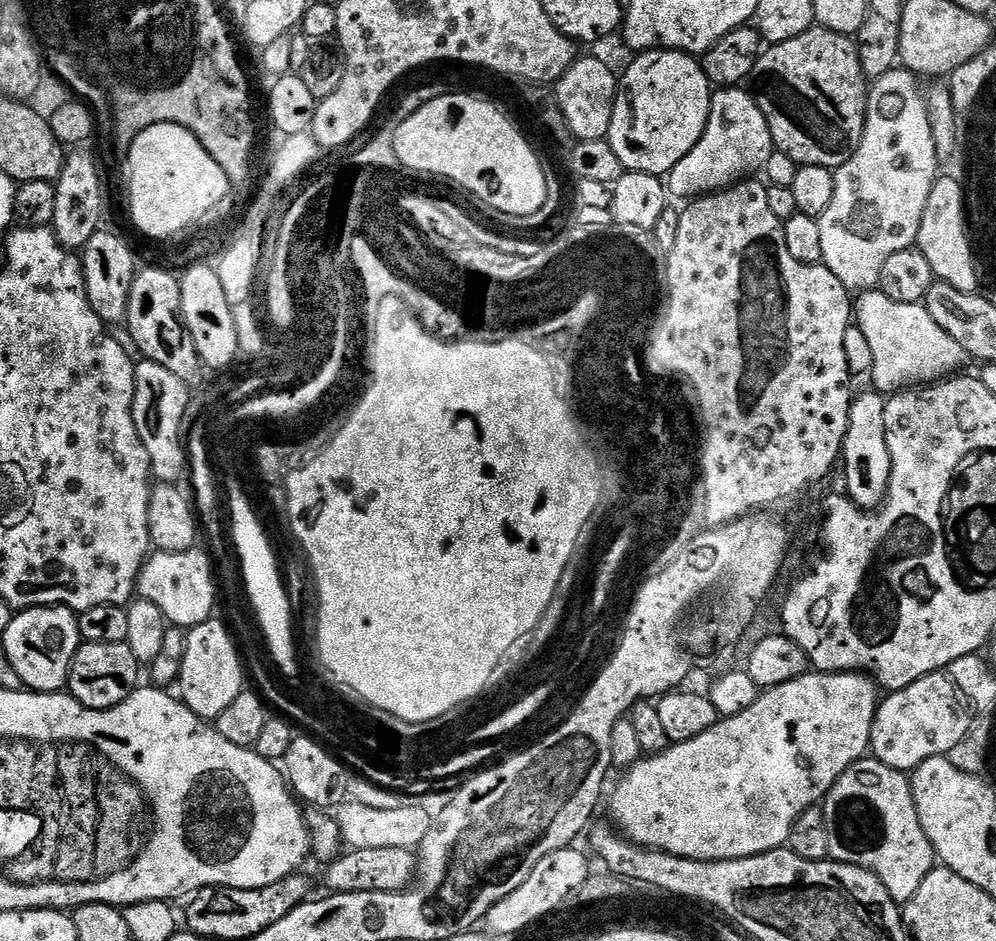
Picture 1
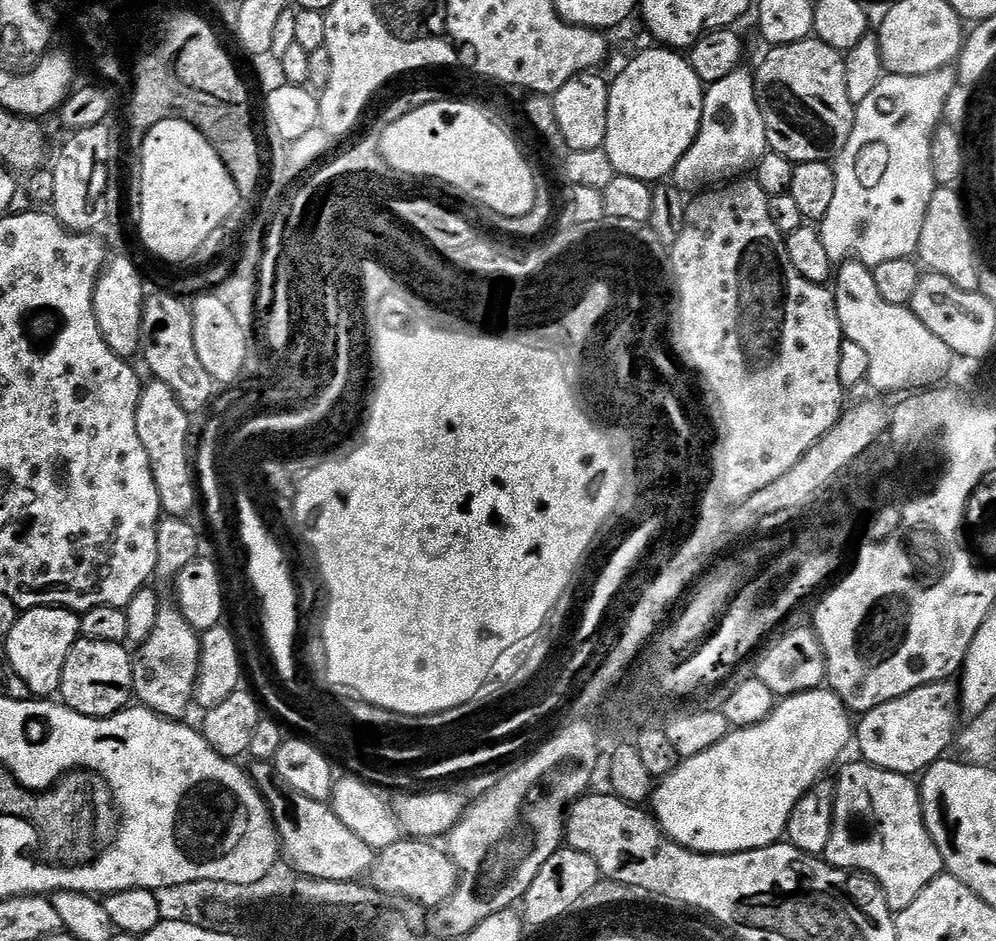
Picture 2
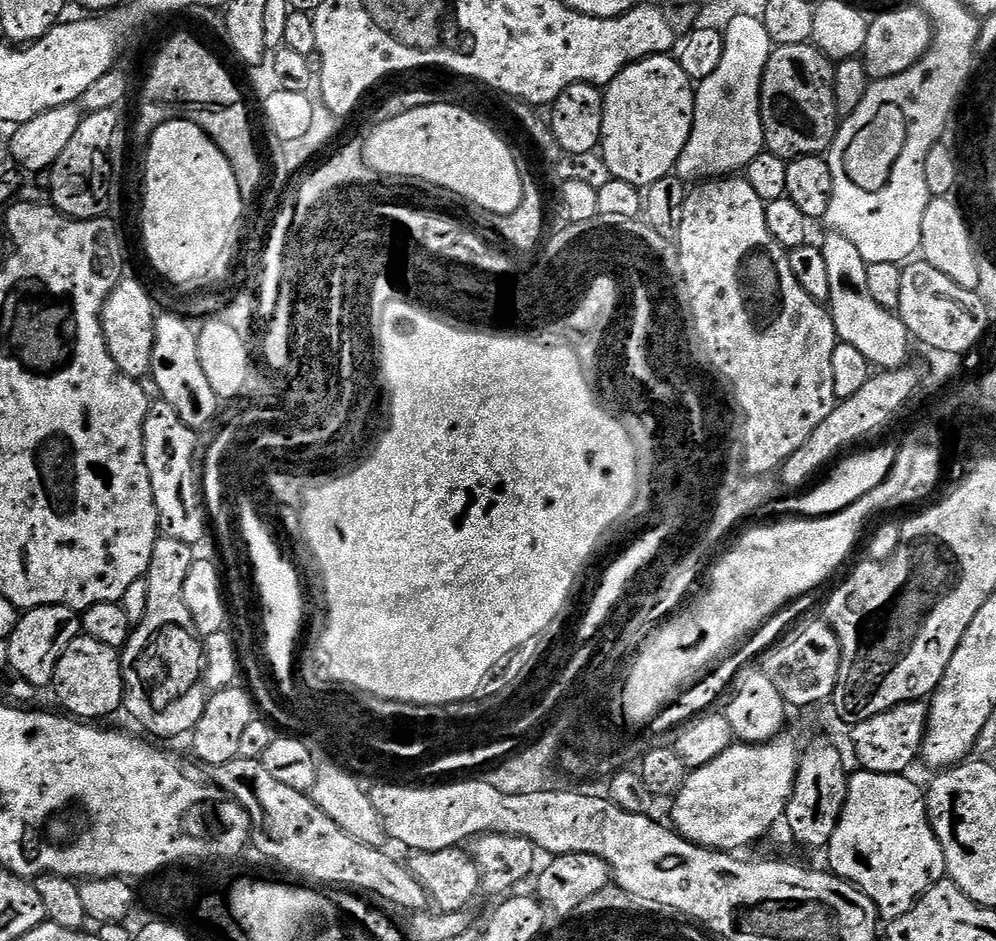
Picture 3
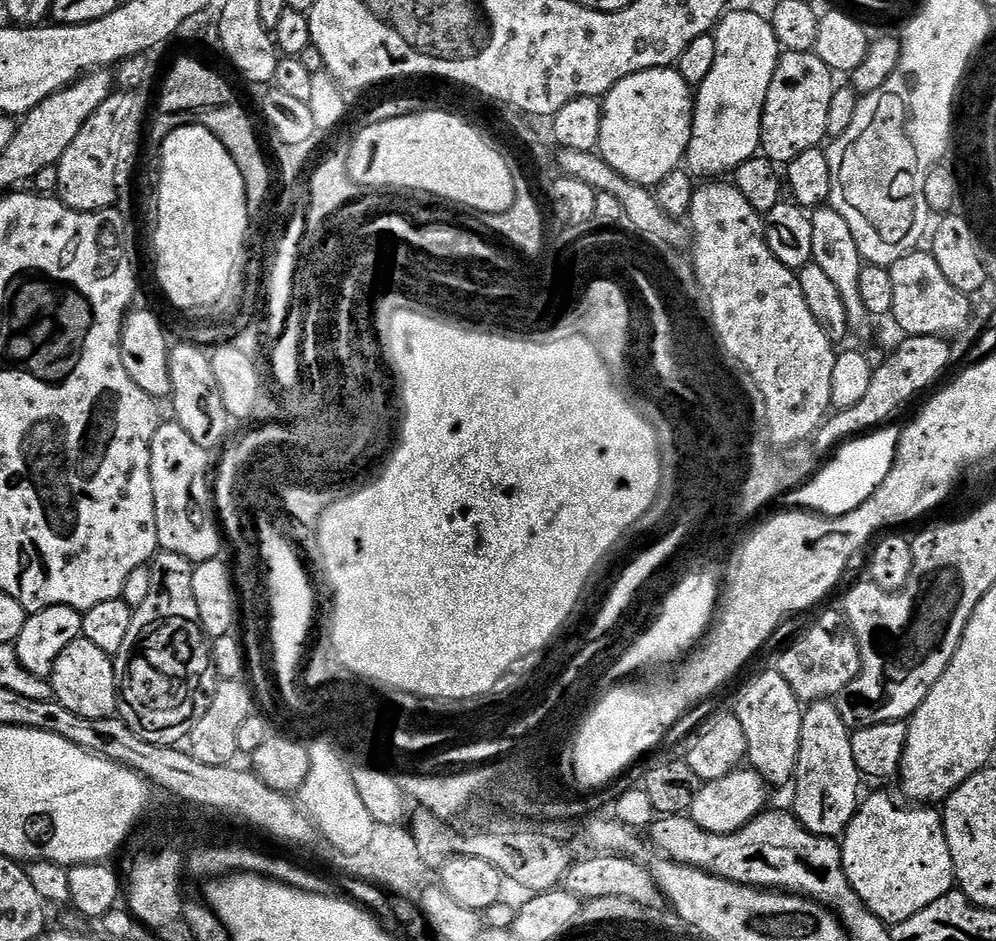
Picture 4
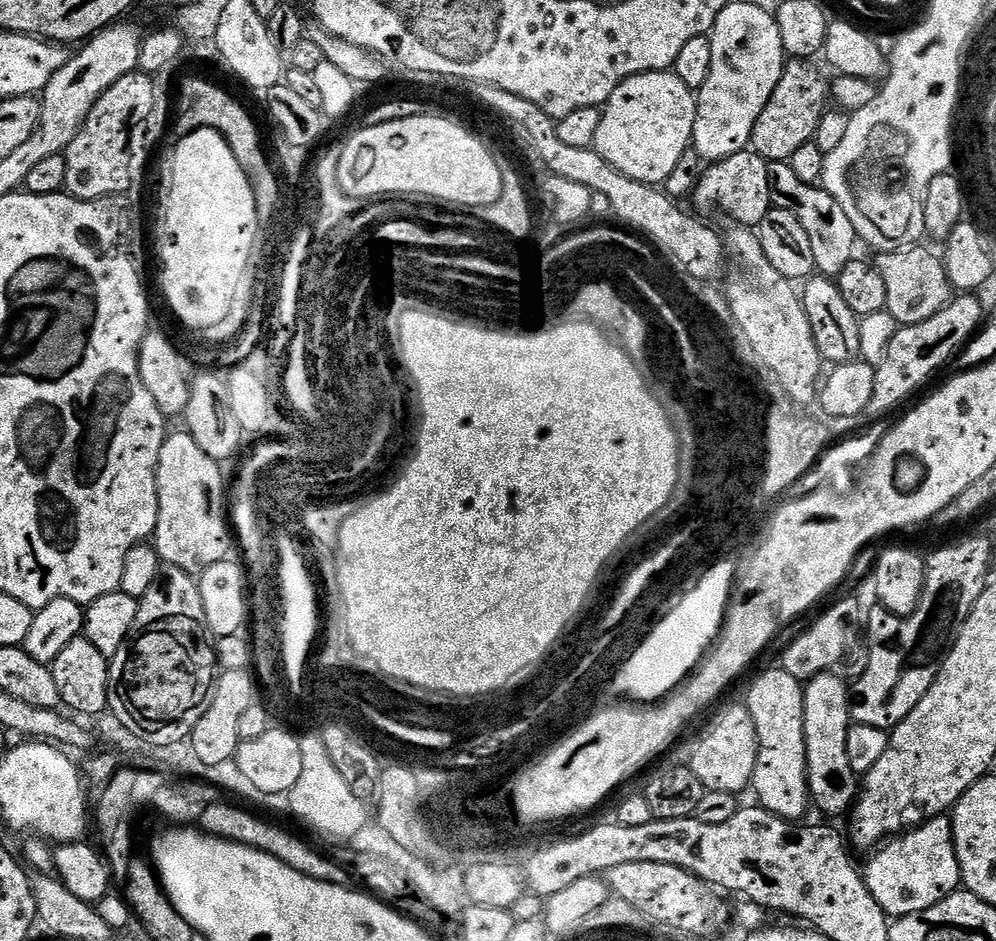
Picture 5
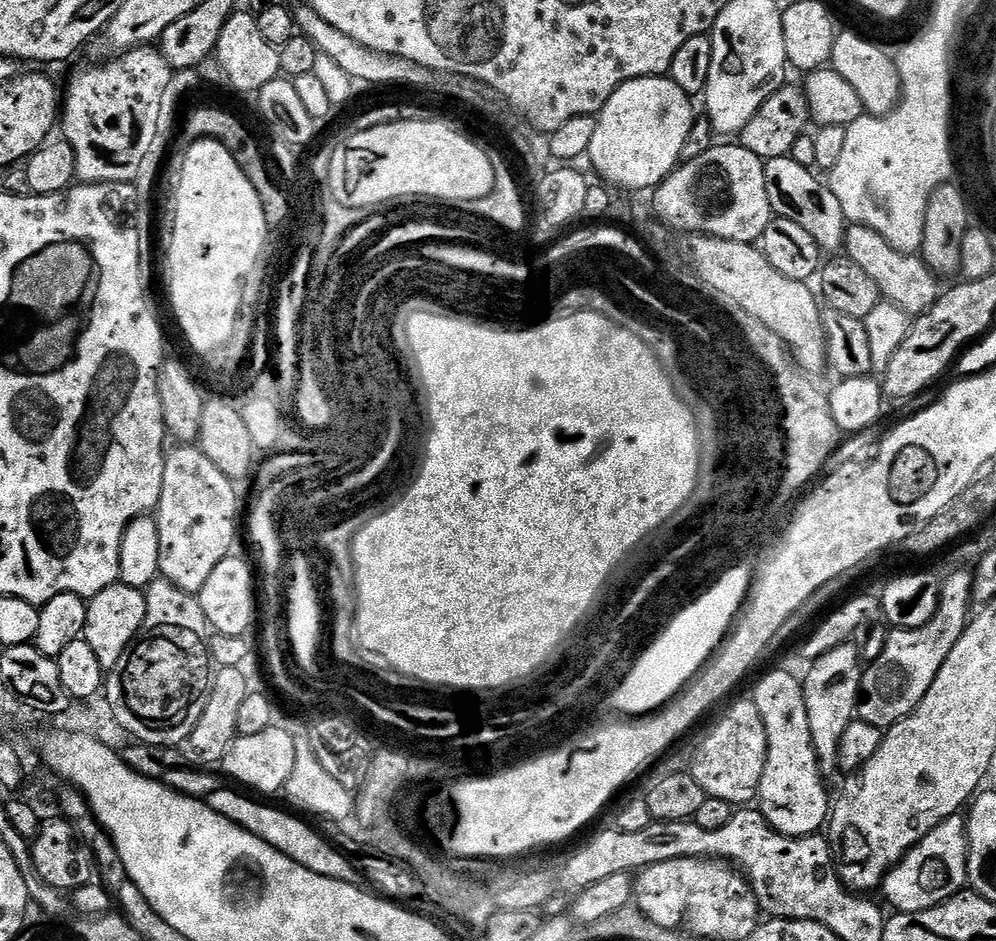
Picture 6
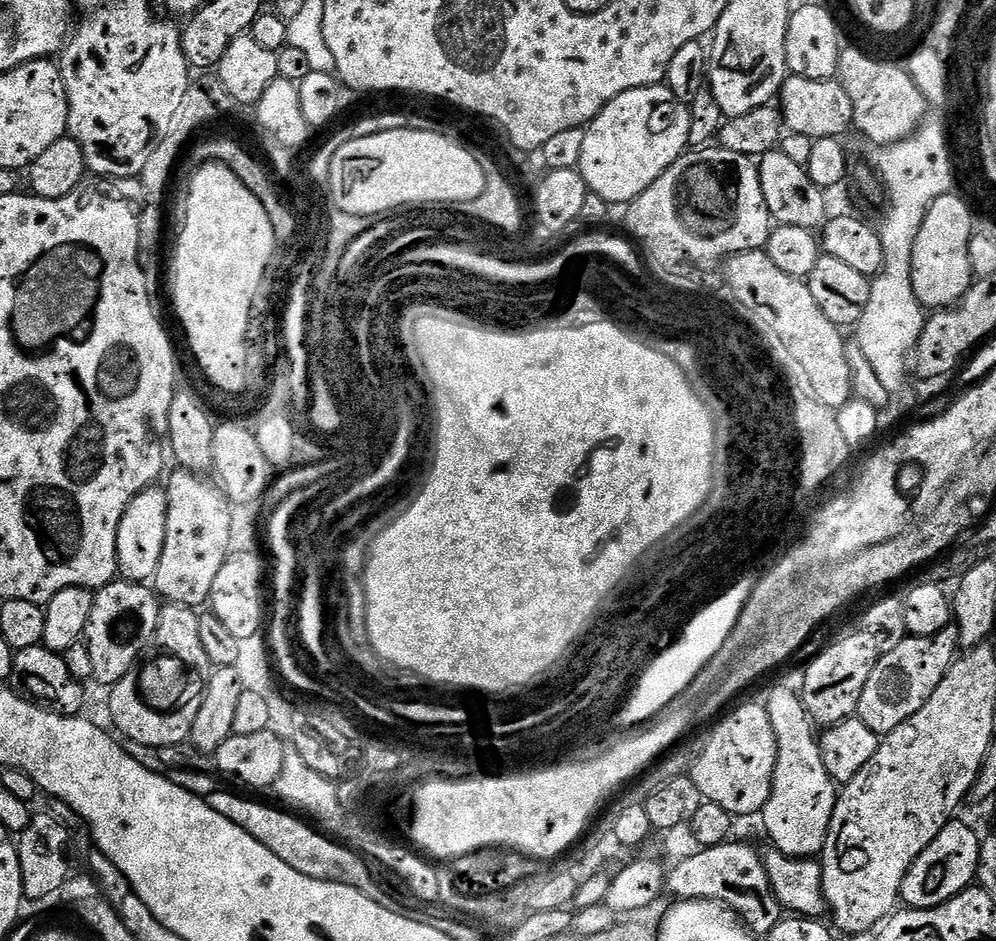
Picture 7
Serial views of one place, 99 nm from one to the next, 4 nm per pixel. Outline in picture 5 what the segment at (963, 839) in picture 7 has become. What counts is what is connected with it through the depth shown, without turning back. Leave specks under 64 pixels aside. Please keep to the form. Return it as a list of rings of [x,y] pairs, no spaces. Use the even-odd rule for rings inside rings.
[[[947,815],[935,816],[933,820],[926,820],[923,824],[889,839],[876,854],[877,856],[868,865],[863,865],[862,875],[870,894],[874,894],[874,902],[882,906],[882,910],[889,918],[899,918],[918,914],[922,910],[930,910],[930,906],[942,902],[961,887],[956,840],[952,837],[952,822]]]

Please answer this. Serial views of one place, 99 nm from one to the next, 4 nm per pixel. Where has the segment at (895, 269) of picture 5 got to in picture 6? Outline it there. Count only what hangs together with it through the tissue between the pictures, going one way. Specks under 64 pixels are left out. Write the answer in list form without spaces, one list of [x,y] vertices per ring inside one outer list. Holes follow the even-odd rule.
[[[860,224],[851,225],[844,233],[843,255],[854,261],[878,286],[881,297],[887,303],[893,304],[898,310],[908,313],[909,317],[923,316],[929,312],[935,304],[936,298],[940,295],[941,285],[936,285],[937,275],[924,263],[919,255],[899,252],[894,250],[876,232]]]

